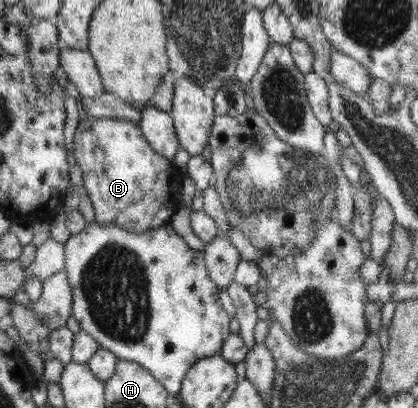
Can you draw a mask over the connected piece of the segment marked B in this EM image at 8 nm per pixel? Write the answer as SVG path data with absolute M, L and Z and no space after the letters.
M83 115L73 144L73 153L82 168L83 186L93 203L97 224L142 233L169 224L180 209L180 199L172 192L180 188L182 174L178 170L174 172L172 161L158 154L146 142L136 123L116 117Z

